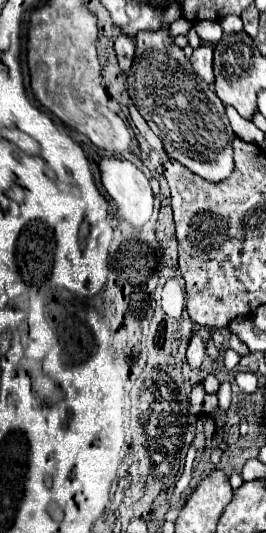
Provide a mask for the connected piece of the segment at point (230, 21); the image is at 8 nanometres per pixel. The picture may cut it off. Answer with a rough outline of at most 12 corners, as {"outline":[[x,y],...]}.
{"outline":[[226,16],[220,26],[226,34],[242,32],[240,16]]}

